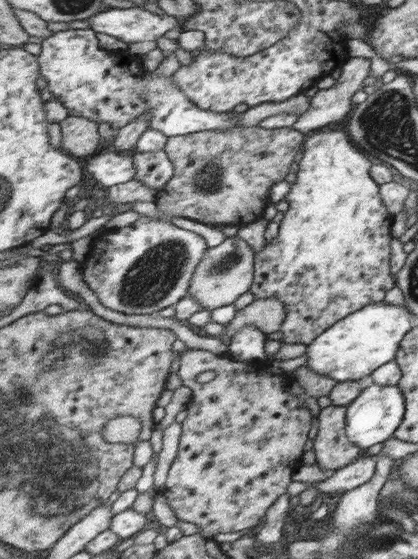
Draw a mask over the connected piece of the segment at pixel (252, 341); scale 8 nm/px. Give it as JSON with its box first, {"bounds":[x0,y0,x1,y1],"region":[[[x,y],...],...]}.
{"bounds":[227,326,266,363],"region":[[[246,326],[231,338],[227,355],[235,360],[248,363],[266,358],[266,334],[254,326]]]}

